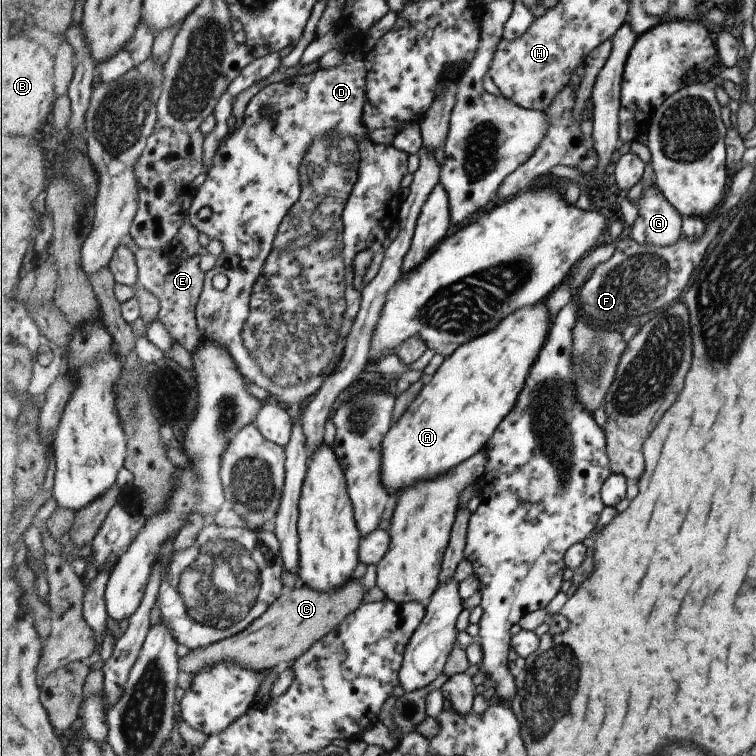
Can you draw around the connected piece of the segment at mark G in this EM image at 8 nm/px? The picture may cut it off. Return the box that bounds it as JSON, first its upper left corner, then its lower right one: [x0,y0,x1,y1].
[631,186,684,248]

